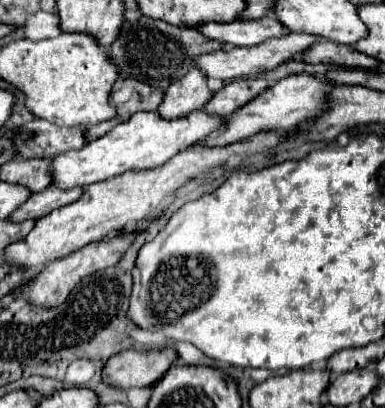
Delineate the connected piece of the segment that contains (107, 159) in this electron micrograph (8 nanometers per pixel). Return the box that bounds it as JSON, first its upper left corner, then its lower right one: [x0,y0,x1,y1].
[53,108,225,188]

